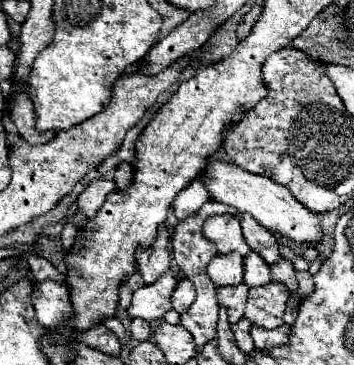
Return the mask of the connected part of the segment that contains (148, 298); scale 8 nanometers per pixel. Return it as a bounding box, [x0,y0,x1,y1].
[128,271,180,323]

